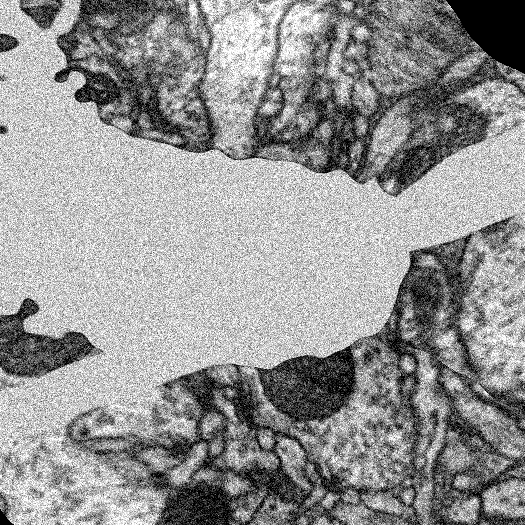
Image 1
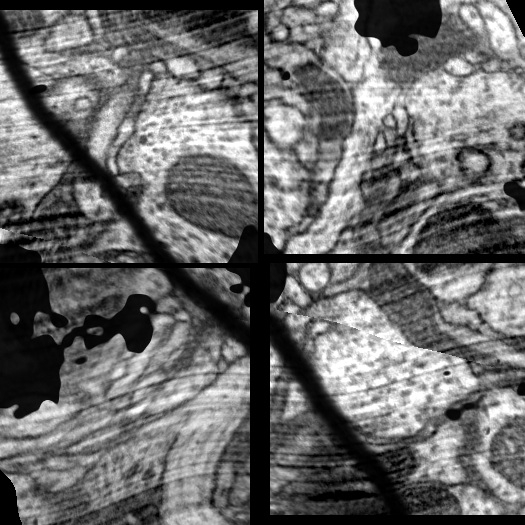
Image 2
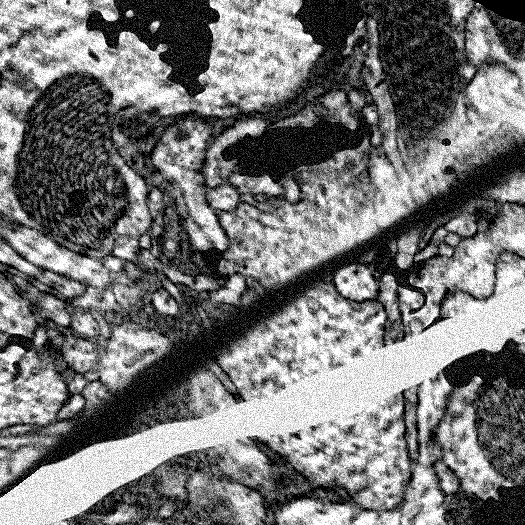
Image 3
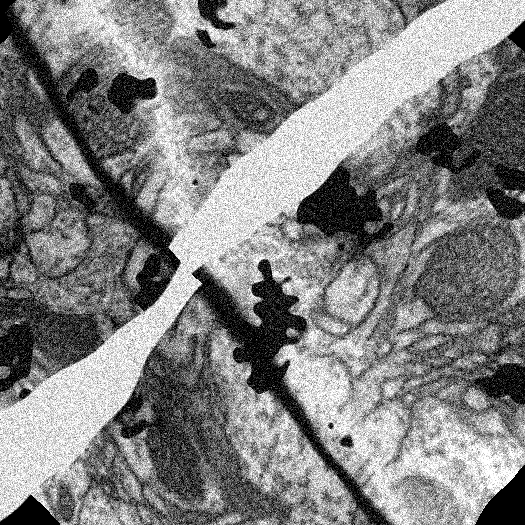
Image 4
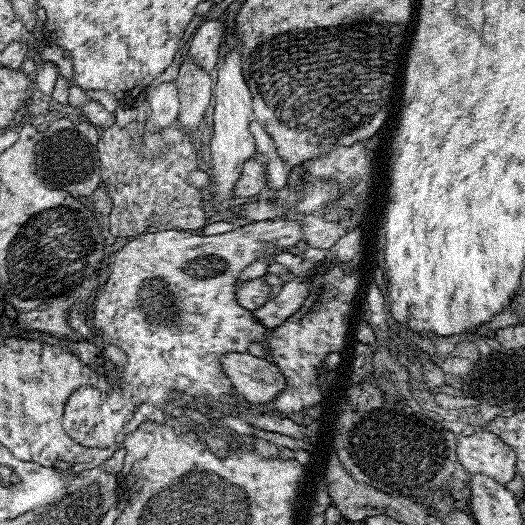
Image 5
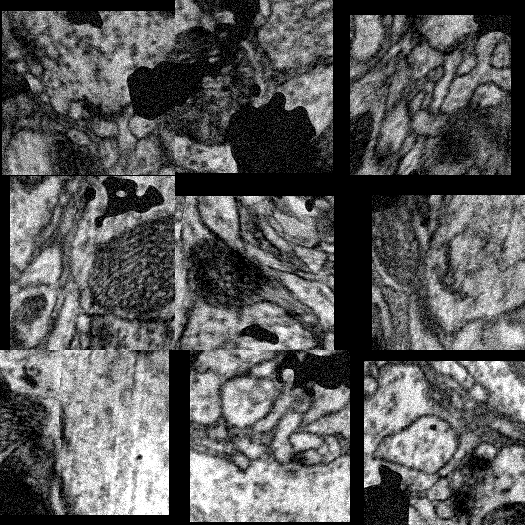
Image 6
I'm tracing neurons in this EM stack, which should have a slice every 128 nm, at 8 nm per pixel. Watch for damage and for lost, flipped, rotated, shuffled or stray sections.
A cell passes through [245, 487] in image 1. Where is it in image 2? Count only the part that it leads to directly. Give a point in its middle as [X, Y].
[372, 99]

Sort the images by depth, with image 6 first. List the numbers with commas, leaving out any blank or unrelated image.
6, 5, 4, 3, 2, 1

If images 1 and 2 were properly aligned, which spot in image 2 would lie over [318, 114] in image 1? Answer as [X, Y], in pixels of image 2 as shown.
[200, 317]

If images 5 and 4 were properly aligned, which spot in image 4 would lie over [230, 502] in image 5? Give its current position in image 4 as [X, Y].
[423, 491]

